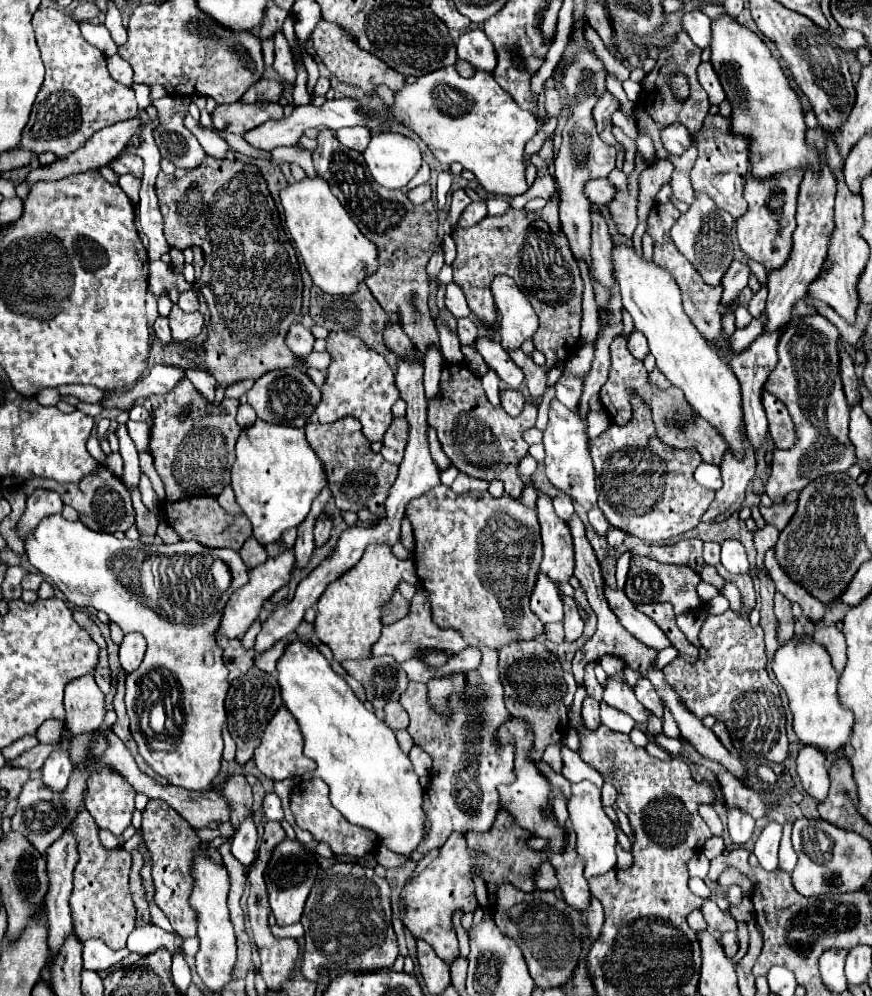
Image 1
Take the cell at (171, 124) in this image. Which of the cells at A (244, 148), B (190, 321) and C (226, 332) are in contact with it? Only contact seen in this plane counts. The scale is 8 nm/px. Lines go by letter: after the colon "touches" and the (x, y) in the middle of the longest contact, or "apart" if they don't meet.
A: apart
B: apart
C: touches (195, 168)

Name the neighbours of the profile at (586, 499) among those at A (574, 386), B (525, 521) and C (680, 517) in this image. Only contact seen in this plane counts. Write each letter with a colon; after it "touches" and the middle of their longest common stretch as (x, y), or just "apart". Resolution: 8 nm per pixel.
A: touches (565, 406)
B: apart
C: touches (594, 470)

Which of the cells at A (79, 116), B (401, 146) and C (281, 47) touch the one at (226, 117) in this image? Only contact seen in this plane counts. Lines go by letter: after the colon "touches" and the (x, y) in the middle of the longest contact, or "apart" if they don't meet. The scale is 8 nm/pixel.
A: apart
B: apart
C: apart

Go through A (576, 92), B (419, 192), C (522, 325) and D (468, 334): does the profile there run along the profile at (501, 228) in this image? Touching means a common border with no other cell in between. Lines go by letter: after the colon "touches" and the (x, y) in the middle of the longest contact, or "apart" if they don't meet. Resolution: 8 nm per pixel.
A: touches (564, 233)
B: apart
C: touches (521, 291)
D: touches (475, 322)

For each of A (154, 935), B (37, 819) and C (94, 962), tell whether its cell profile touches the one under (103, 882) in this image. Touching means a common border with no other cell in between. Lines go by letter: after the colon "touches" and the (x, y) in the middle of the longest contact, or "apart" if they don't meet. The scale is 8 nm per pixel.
A: touches (128, 936)
B: touches (76, 815)
C: touches (105, 943)

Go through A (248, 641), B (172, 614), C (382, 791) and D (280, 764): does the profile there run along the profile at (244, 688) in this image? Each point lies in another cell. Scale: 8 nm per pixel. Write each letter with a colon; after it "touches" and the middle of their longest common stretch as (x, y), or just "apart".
A: apart
B: touches (224, 702)
C: touches (279, 688)
D: touches (264, 731)

